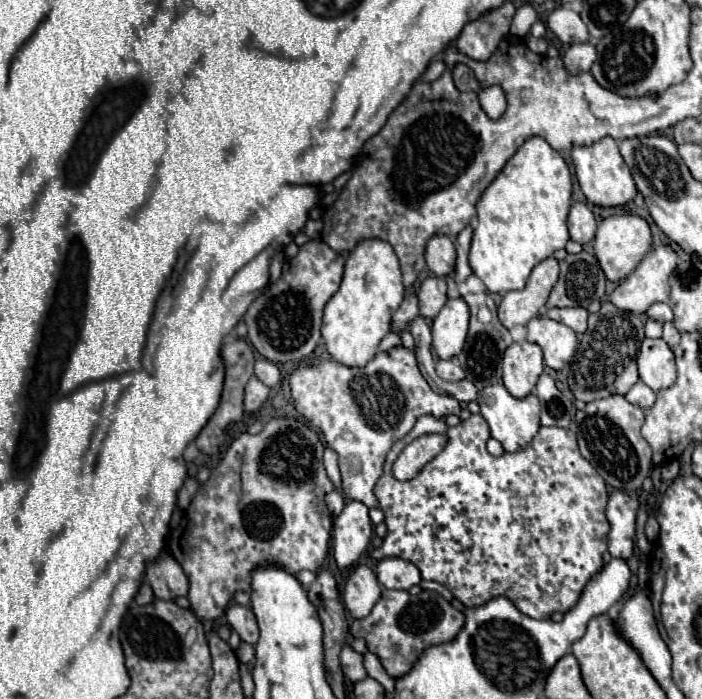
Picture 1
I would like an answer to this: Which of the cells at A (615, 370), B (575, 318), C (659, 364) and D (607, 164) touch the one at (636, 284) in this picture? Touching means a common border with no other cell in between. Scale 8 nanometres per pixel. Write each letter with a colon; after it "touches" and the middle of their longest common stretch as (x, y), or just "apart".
A: touches (623, 310)
B: apart
C: apart
D: apart

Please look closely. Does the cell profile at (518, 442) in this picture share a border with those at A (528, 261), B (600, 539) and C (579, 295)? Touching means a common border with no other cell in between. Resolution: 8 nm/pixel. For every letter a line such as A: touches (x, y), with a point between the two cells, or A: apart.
A: apart
B: touches (527, 443)
C: apart

